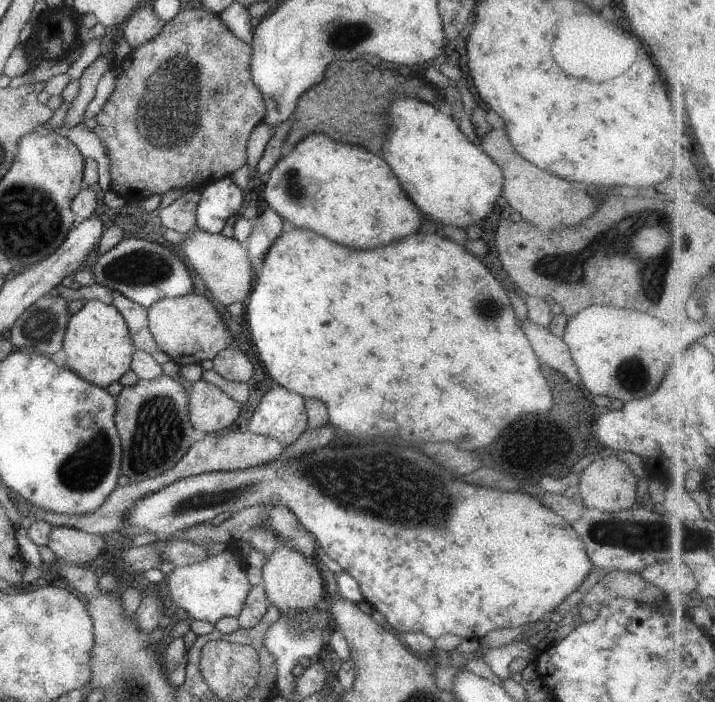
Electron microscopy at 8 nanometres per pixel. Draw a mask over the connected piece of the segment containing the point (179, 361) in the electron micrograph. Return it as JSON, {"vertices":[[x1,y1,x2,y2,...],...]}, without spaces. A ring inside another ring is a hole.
{"vertices":[[188,293,181,297,163,298,146,309,147,331,154,344,176,365,200,364,213,359,219,350,233,343,226,324,213,304,203,296]]}

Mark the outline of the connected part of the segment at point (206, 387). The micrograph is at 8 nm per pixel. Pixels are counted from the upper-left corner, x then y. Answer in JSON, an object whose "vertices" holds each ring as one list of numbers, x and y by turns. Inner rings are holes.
{"vertices":[[200,379,191,383,186,392,189,423,194,430,212,433,236,420,240,404,226,396,217,386]]}

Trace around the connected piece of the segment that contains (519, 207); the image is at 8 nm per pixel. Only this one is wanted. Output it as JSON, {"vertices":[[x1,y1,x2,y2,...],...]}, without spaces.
{"vertices":[[504,128,490,129,483,137,480,138,480,150,488,158,491,158,495,165,502,173,502,186,500,195,507,201,513,212,518,212,521,218,528,221,537,228,556,228,561,226,571,226,587,219,595,210,592,198,590,198,583,188,573,181,565,181,561,178,552,176,551,173,540,170,537,166,531,165,527,160,519,157,508,142]]}

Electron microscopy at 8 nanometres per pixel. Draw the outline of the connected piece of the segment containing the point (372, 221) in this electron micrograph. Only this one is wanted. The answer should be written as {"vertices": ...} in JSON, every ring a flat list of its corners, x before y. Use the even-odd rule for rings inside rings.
{"vertices":[[323,134,306,135,273,166,263,200,287,226,311,230,355,250,397,242,419,228,420,209,408,198,377,155,358,145,335,143]]}

